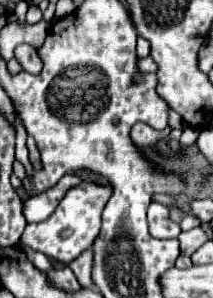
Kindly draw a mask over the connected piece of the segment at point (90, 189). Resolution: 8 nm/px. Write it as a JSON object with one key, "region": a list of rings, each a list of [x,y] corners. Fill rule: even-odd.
{"region":[[[85,180],[65,194],[65,198],[59,202],[55,212],[47,220],[27,224],[21,242],[25,242],[37,252],[43,252],[57,264],[69,266],[71,260],[75,260],[83,250],[93,246],[93,240],[101,230],[101,212],[109,202],[109,198],[111,198],[111,184],[97,184]]]}

